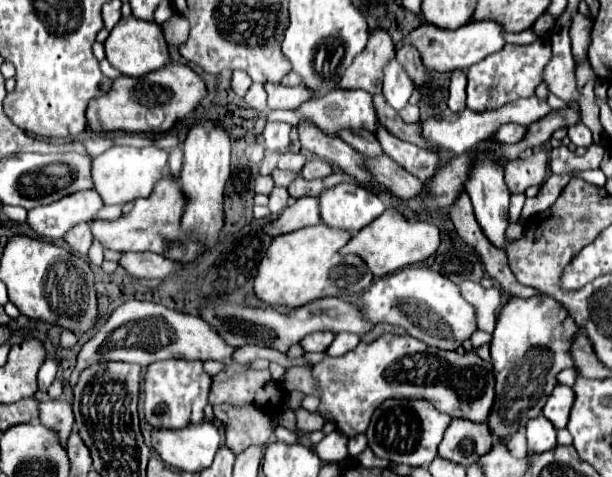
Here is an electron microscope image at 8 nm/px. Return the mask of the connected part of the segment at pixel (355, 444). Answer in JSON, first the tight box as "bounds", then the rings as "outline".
{"bounds":[349,435,367,457],"outline":[[[357,435],[357,437],[349,439],[349,455],[357,457],[365,447],[367,447],[367,437],[365,435]]]}

